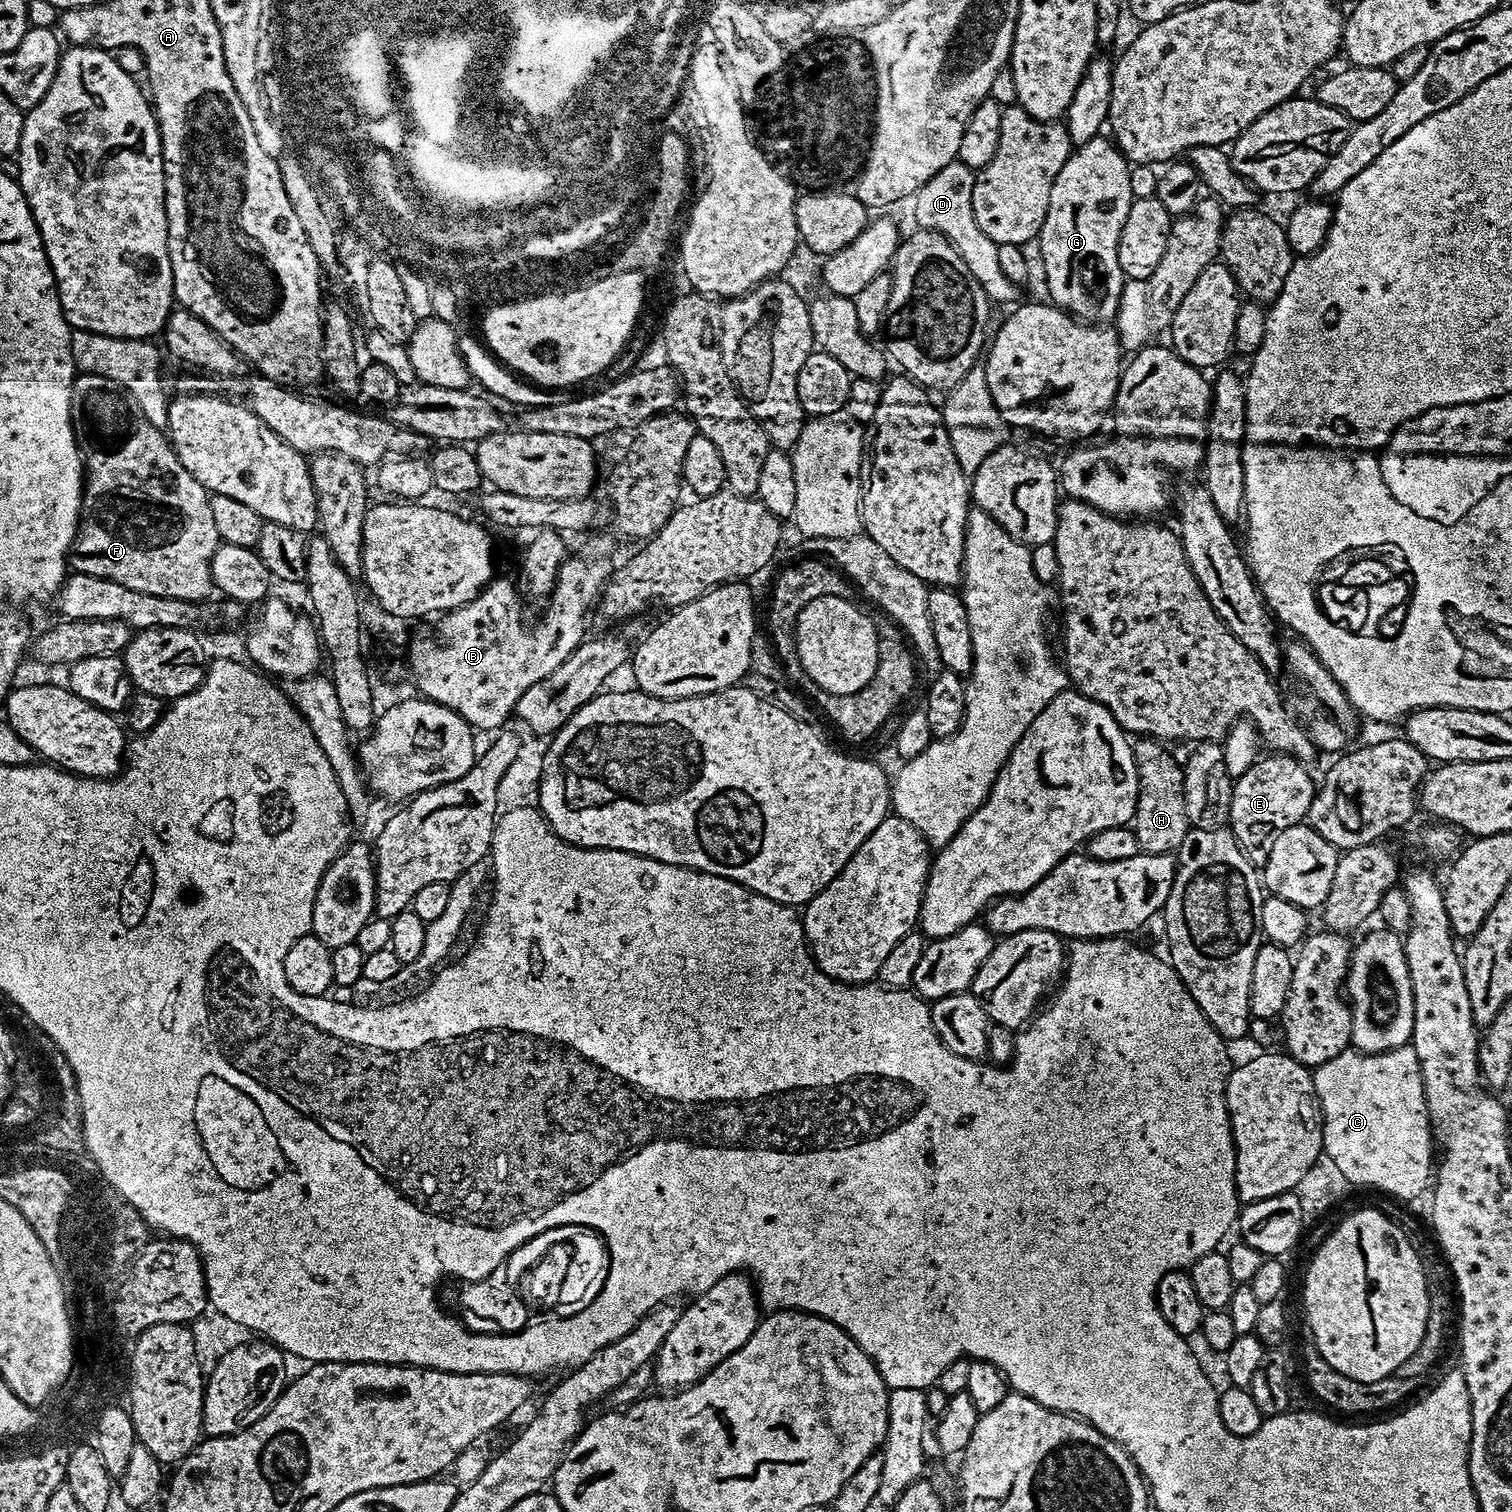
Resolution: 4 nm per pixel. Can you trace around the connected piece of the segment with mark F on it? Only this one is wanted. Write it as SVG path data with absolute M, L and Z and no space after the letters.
M91 374L77 375L72 381L72 431L76 434L76 445L80 447L80 454L84 461L84 500L80 503L80 527L76 529L76 541L72 543L70 553L70 568L73 573L84 573L98 578L106 578L110 582L118 582L118 586L126 586L135 592L142 594L154 594L165 596L171 600L190 600L204 602L208 595L213 595L214 585L212 582L212 559L222 541L218 534L218 526L214 526L214 514L210 514L208 501L210 493L185 470L182 462L176 459L176 452L165 433L159 428L150 426L138 411L135 404L127 395L105 386L106 381L102 376Z

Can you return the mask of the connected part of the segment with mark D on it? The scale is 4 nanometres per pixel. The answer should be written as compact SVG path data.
M953 162L942 166L938 174L919 189L916 193L912 207L919 227L923 231L940 232L951 241L958 250L959 256L966 262L967 269L974 278L978 279L979 285L986 290L989 301L1017 303L1022 296L1022 290L1002 273L1002 266L998 261L999 245L988 238L978 224L973 214L973 182L975 171L961 162Z

